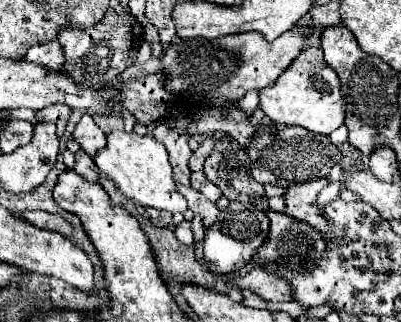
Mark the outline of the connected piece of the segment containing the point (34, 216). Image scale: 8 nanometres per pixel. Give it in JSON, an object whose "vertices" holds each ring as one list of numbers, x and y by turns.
{"vertices":[[25,211,21,217,25,221,31,221,37,227,57,231,57,233,61,233,65,237,73,235,73,225,69,221,65,221,61,215,53,215,53,213,47,213,47,211]]}

